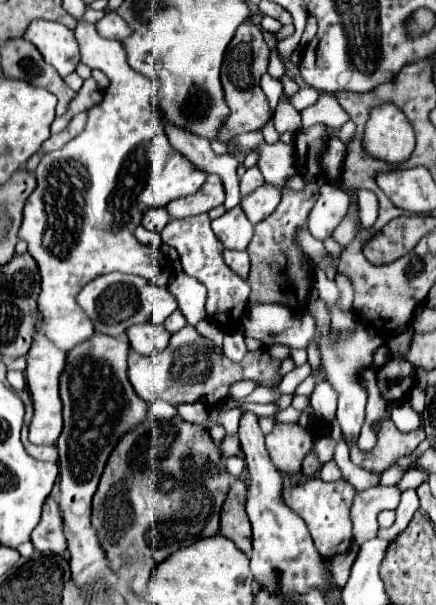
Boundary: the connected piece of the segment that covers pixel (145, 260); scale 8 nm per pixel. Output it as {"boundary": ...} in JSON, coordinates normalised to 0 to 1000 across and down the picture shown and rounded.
{"boundary":[[[190,28],[177,31],[172,61],[181,71],[186,101],[211,116],[234,116],[250,127],[255,140],[250,150],[241,150],[232,174],[204,180],[195,213],[177,226],[167,226],[144,246],[94,256],[94,266],[80,283],[85,309],[57,336],[53,372],[44,379],[44,395],[62,398],[62,415],[71,418],[71,425],[80,425],[94,451],[94,484],[85,501],[94,521],[103,524],[103,550],[126,570],[149,580],[167,577],[172,570],[200,564],[213,554],[213,537],[190,517],[190,511],[177,507],[172,491],[218,458],[273,448],[323,455],[365,474],[383,474],[397,441],[392,448],[383,448],[383,455],[369,455],[365,435],[356,435],[360,415],[314,398],[305,388],[310,375],[323,369],[323,345],[337,349],[346,342],[378,342],[397,329],[443,322],[475,296],[475,286],[456,283],[388,240],[374,203],[356,193],[346,180],[346,160],[356,144],[346,140],[346,134],[337,134],[337,127],[310,121],[291,107],[282,74],[273,68],[232,61],[218,51],[218,41],[190,35]]]}

